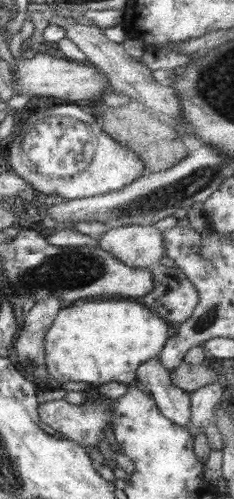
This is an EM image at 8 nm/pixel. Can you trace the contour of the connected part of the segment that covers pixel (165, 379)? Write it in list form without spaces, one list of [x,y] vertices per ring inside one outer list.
[[[159,357],[149,360],[148,363],[141,364],[141,367],[137,370],[137,379],[150,390],[156,400],[157,406],[165,416],[168,416],[173,422],[189,428],[189,430],[194,430],[194,428],[190,428],[190,424],[192,423],[191,393],[173,384],[171,373],[161,363]]]

